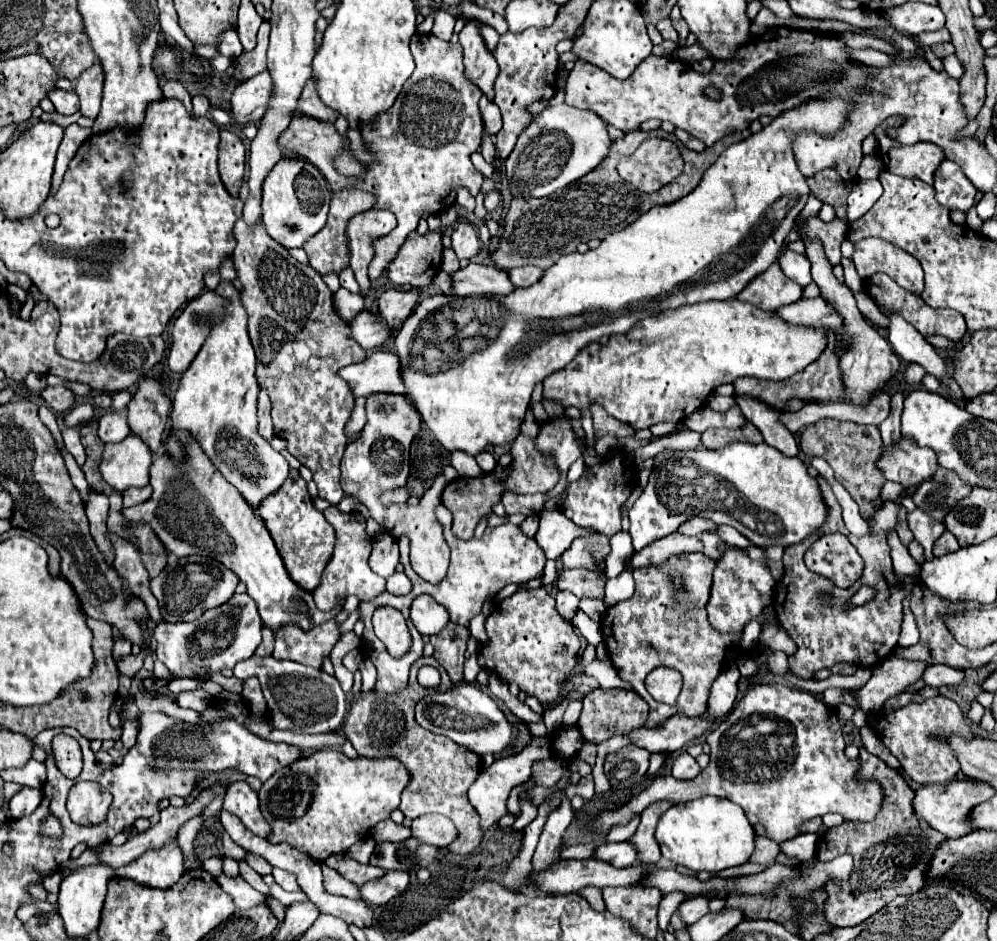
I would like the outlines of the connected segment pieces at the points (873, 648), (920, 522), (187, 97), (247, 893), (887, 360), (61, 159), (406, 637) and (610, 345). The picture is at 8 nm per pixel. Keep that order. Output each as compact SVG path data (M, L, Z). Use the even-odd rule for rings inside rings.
M818 477L818 483L820 483L822 497L824 497L828 511L830 511L828 521L824 523L824 527L816 535L804 539L802 543L790 545L784 551L784 574L777 585L778 593L776 593L776 601L774 601L778 623L788 631L790 639L798 647L795 654L788 657L788 663L792 673L800 679L814 679L816 671L820 671L824 667L832 667L832 665L842 663L842 661L854 663L858 667L868 667L868 669L882 665L888 659L888 655L892 655L892 651L898 643L898 633L900 633L900 623L902 623L902 599L908 593L908 587L892 571L890 545L886 541L886 535L898 523L900 503L886 501L882 505L880 513L876 513L874 519L870 521L872 535L856 537L844 527L842 507L836 501L830 483L824 477ZM835 532L846 535L864 559L864 573L862 573L860 581L856 581L856 585L852 585L848 589L840 589L840 587L832 585L832 581L828 581L826 577L820 577L818 573L808 571L808 567L802 561L808 547L820 538L820 535ZM864 583L878 589L876 599L866 603L866 605L860 605L860 607L856 605L856 607L846 609L846 603L850 601L850 597ZM820 591L830 591L834 595L832 605L818 601Z
M916 509L914 513L908 513L908 525L910 525L910 531L914 533L914 539L924 547L926 561L930 561L932 547L934 547L936 539L946 531L944 523L938 523L930 515L926 515L924 511Z
M166 81L162 85L162 91L164 91L164 97L166 99L180 99L188 111L192 111L192 95L186 91L186 87L182 83L172 83L172 81Z
M222 873L218 877L218 885L234 899L234 905L238 909L250 909L250 907L266 903L266 897L260 891L256 891L252 885L248 885L240 875L228 877Z
M810 195L806 207L802 209L802 213L798 217L798 221L802 221L802 223L800 225L794 225L794 231L800 235L800 239L806 245L806 257L812 263L812 277L814 277L814 283L820 287L820 297L824 297L824 301L828 301L836 309L836 313L840 313L840 317L842 317L842 327L844 327L842 337L844 337L846 349L844 349L844 353L840 357L840 371L842 371L842 377L844 377L848 401L852 401L856 405L864 405L872 397L872 393L878 391L878 389L882 389L884 383L890 379L890 375L894 375L898 371L900 359L892 351L890 343L884 337L880 337L874 327L870 327L866 323L864 315L856 307L856 301L854 301L852 291L834 277L832 263L828 261L828 257L824 253L822 241L820 239L810 239L810 237L806 237L802 233L802 227L806 225L806 221L810 217L816 217L820 213L820 209L822 209L822 201L818 201L814 195Z
M72 123L64 129L64 139L58 147L58 153L56 153L56 163L54 163L54 177L52 177L52 189L58 191L58 187L62 185L62 177L64 177L64 171L70 163L70 159L74 157L74 151L82 145L82 141L86 137L92 135L92 129L90 127L80 127L77 123Z
M380 607L378 615L374 615L374 633L392 657L404 657L404 653L412 647L412 635L398 609Z
M738 299L682 305L678 309L668 309L660 315L642 319L632 327L632 331L612 335L606 345L590 343L570 365L544 379L542 397L560 403L562 407L576 407L580 411L598 403L611 416L632 425L636 431L664 421L678 423L682 417L688 417L696 409L704 407L708 395L722 383L732 383L734 379L746 375L780 381L802 371L826 349L826 331L828 327L814 329L788 325L772 311L762 311Z

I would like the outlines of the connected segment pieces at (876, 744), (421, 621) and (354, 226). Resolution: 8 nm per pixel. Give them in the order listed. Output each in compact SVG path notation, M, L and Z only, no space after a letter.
M862 729L860 731L862 733L862 741L864 741L864 747L872 753L872 755L876 755L876 757L880 757L888 767L894 767L894 769L898 769L898 771L902 771L902 767L900 767L900 763L894 759L894 755L882 745L882 741L874 735L874 733L868 733L868 729Z
M420 595L414 599L410 607L410 617L414 627L422 635L438 635L450 623L448 611L428 595Z
M370 209L360 215L354 215L346 225L350 267L356 275L362 295L368 295L372 289L372 283L366 273L368 263L374 255L370 243L376 237L390 233L394 227L396 227L396 217L390 211L380 211L380 209Z

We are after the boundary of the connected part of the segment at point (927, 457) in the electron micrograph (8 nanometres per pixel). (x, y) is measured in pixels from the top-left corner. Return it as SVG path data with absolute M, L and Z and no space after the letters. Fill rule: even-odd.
M902 437L900 445L886 449L878 461L886 479L904 485L906 489L918 487L920 483L932 479L934 471L940 467L938 457L928 447L918 447L914 441Z

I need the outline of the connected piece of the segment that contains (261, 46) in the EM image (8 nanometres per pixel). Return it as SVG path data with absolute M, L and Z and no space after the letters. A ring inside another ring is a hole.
M264 21L260 25L260 31L258 31L258 45L252 49L252 51L244 51L240 57L238 57L238 63L240 63L240 69L242 69L242 77L244 79L250 79L258 73L262 73L266 69L266 49L268 49L268 33L270 33L270 23Z

